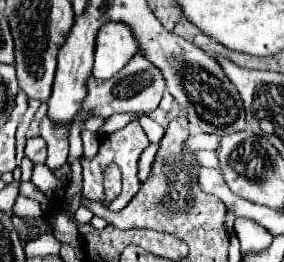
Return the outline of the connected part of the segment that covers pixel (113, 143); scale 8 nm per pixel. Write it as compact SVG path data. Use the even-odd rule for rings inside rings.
M131 120L125 128L121 128L121 130L117 130L115 134L109 134L109 136L103 136L101 138L101 142L99 142L99 152L95 154L95 158L81 158L81 166L82 166L82 175L84 179L84 185L82 189L82 196L84 196L87 199L90 199L90 188L98 188L91 190L91 200L92 200L92 192L94 198L99 198L103 195L103 200L101 202L104 202L104 204L113 212L117 212L117 210L121 210L121 208L125 208L127 204L129 204L129 200L137 194L137 190L139 190L139 186L141 186L141 182L139 182L139 178L137 178L137 162L139 162L139 154L145 150L149 146L149 140L147 140L147 136L145 136L145 132L143 132L143 128L139 126L139 122L137 120ZM107 164L117 164L119 168L121 168L121 172L123 172L123 192L117 196L112 202L106 203L104 200L104 187L103 187L103 170L104 166L107 166ZM87 176L92 176L94 180L92 180L90 183L88 180L88 183L85 183L85 179L89 178Z

